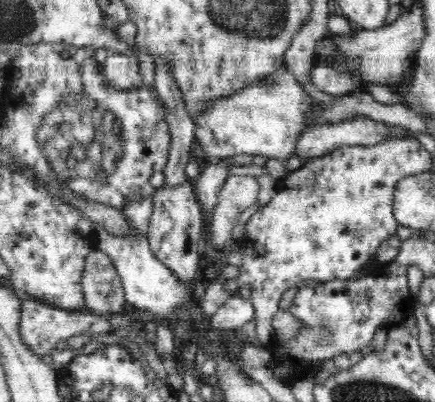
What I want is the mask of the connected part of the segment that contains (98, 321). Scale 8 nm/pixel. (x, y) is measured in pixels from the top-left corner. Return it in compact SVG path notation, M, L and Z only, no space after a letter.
M22 296L22 317L18 323L18 334L36 356L42 358L44 355L49 355L55 345L63 340L68 340L70 337L85 334L86 336L102 335L113 331L113 327L108 319L103 315L92 314L86 310L83 312L70 312L67 309L56 308L44 305L31 297Z

